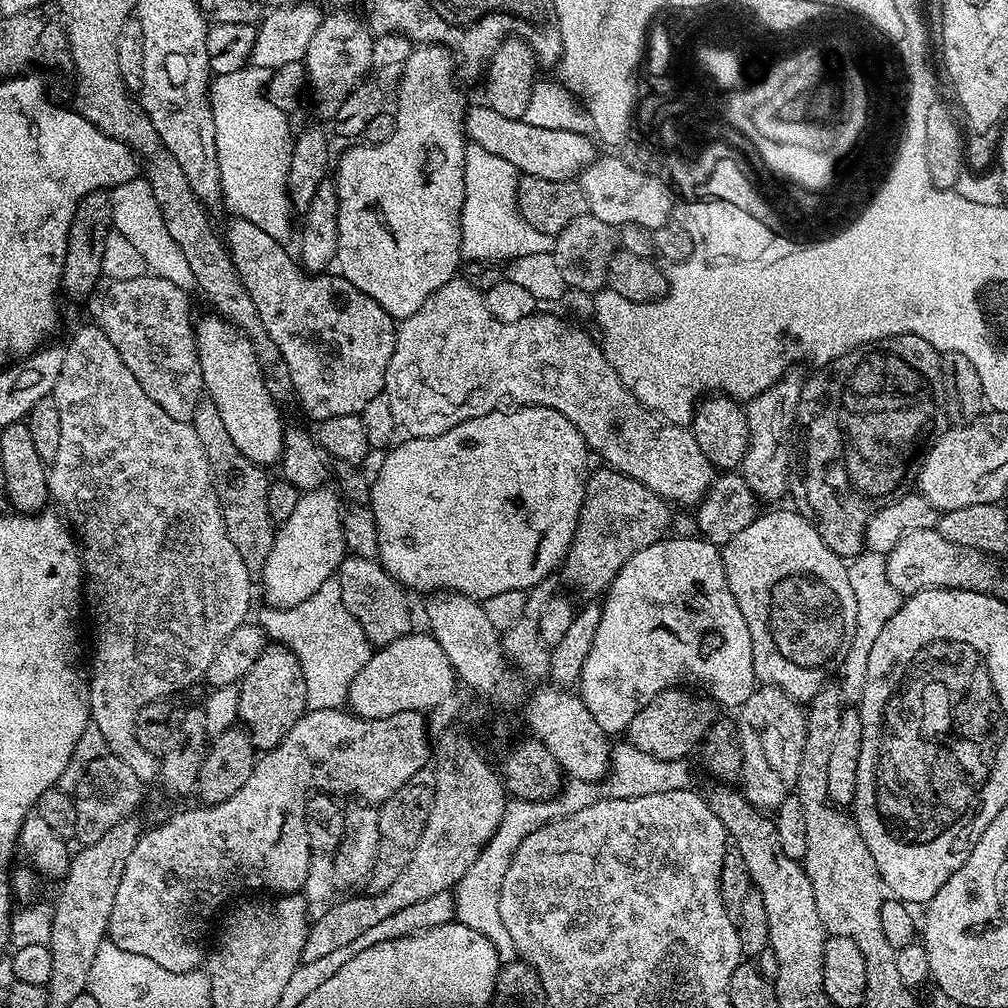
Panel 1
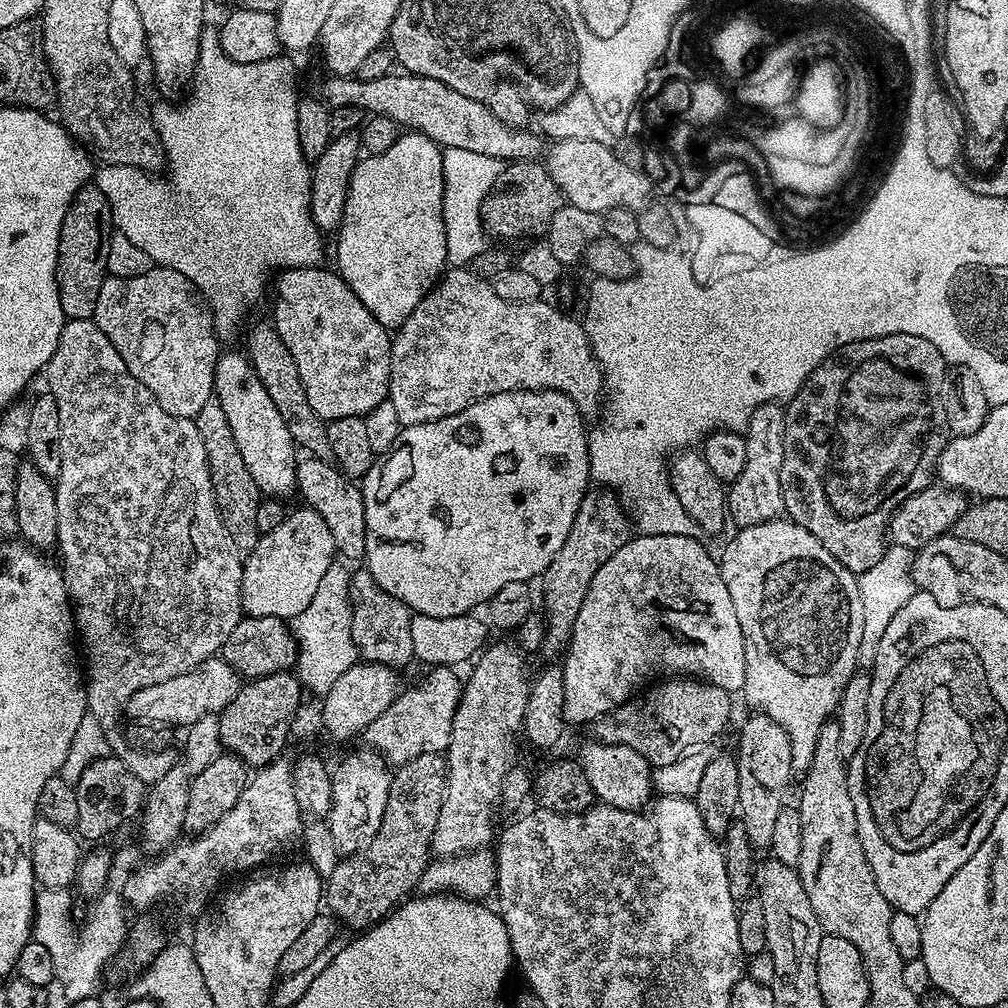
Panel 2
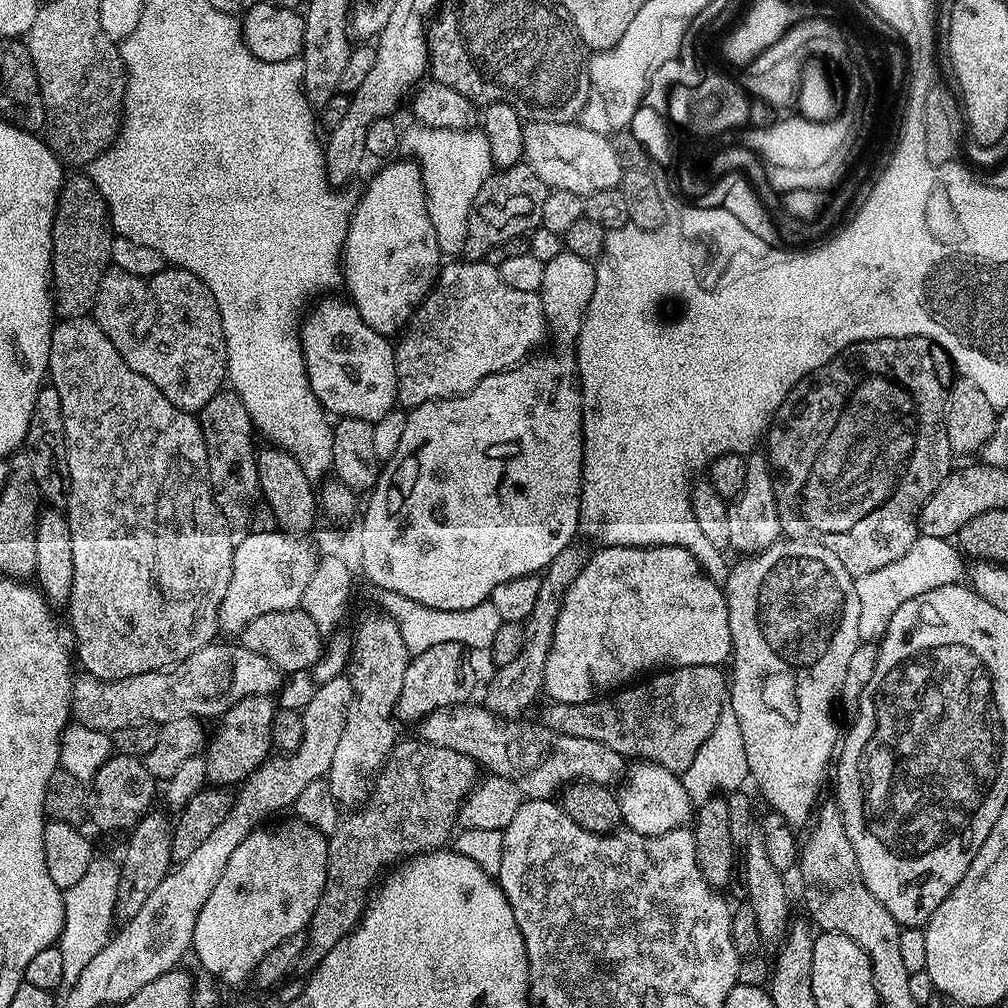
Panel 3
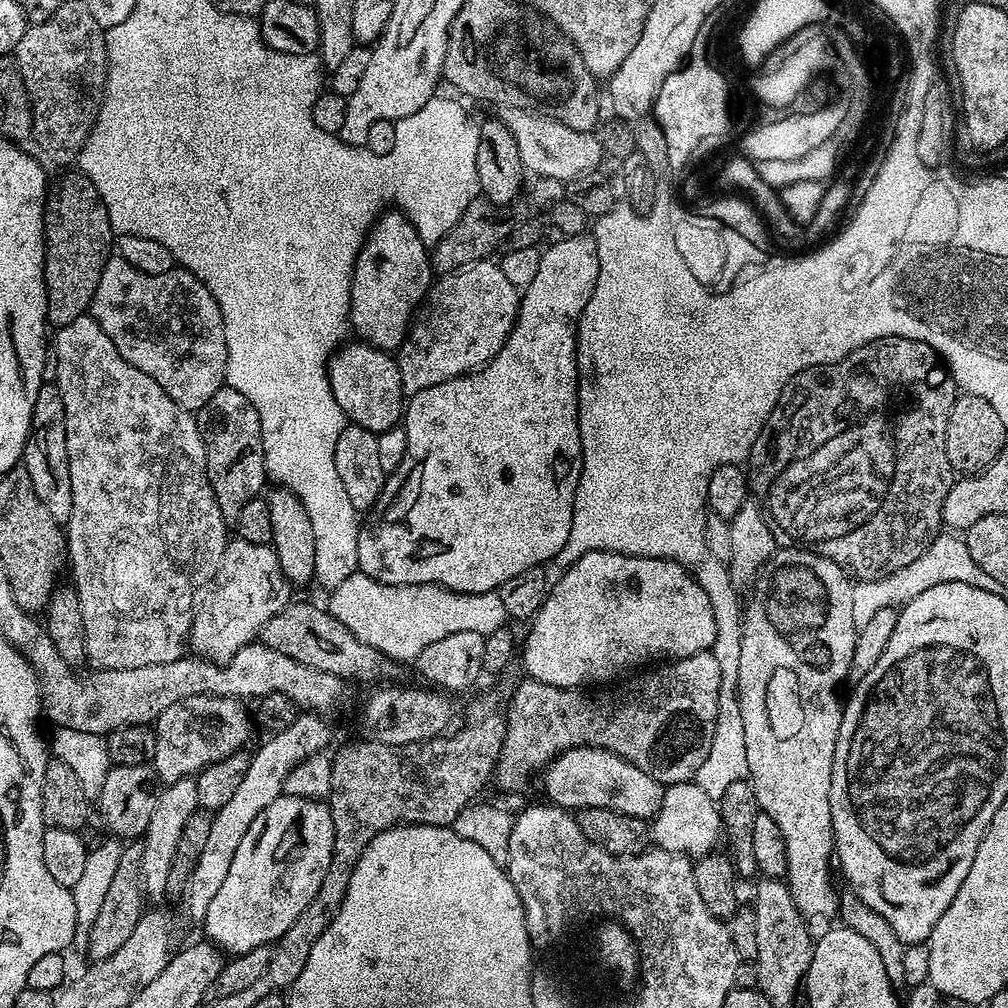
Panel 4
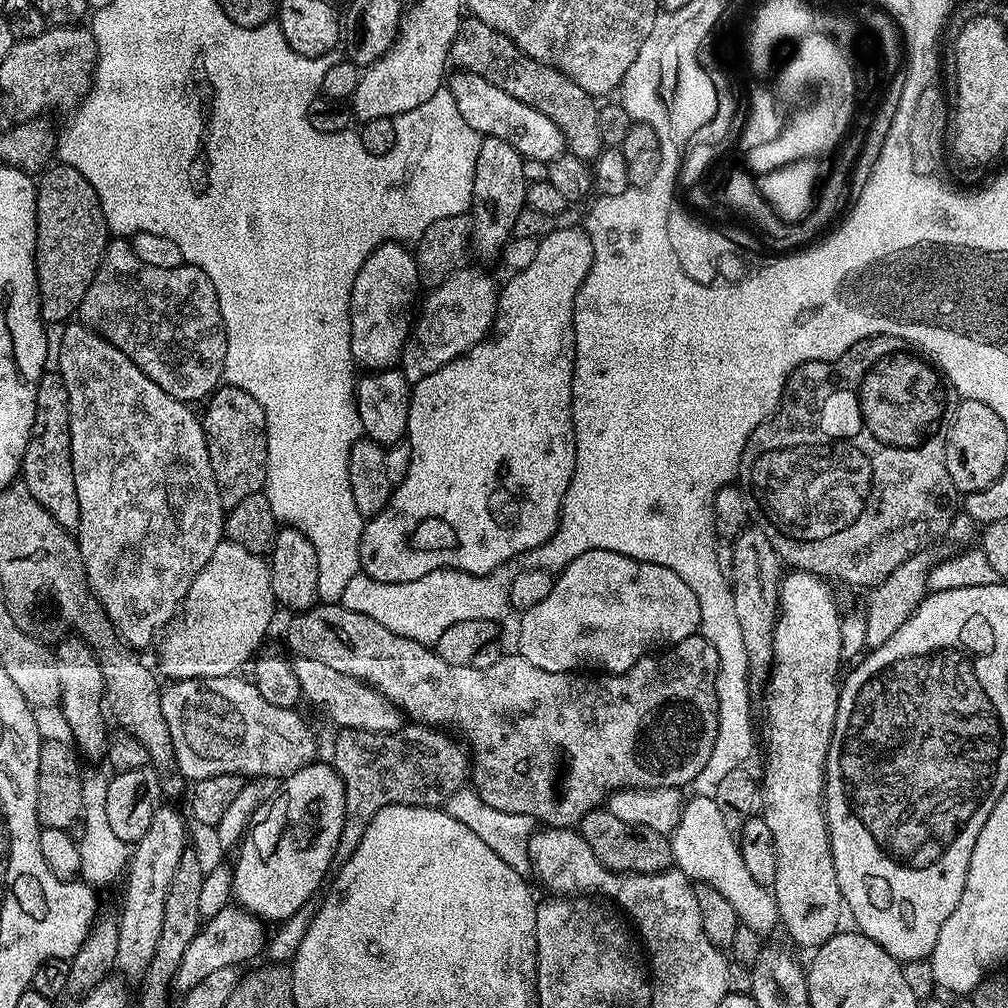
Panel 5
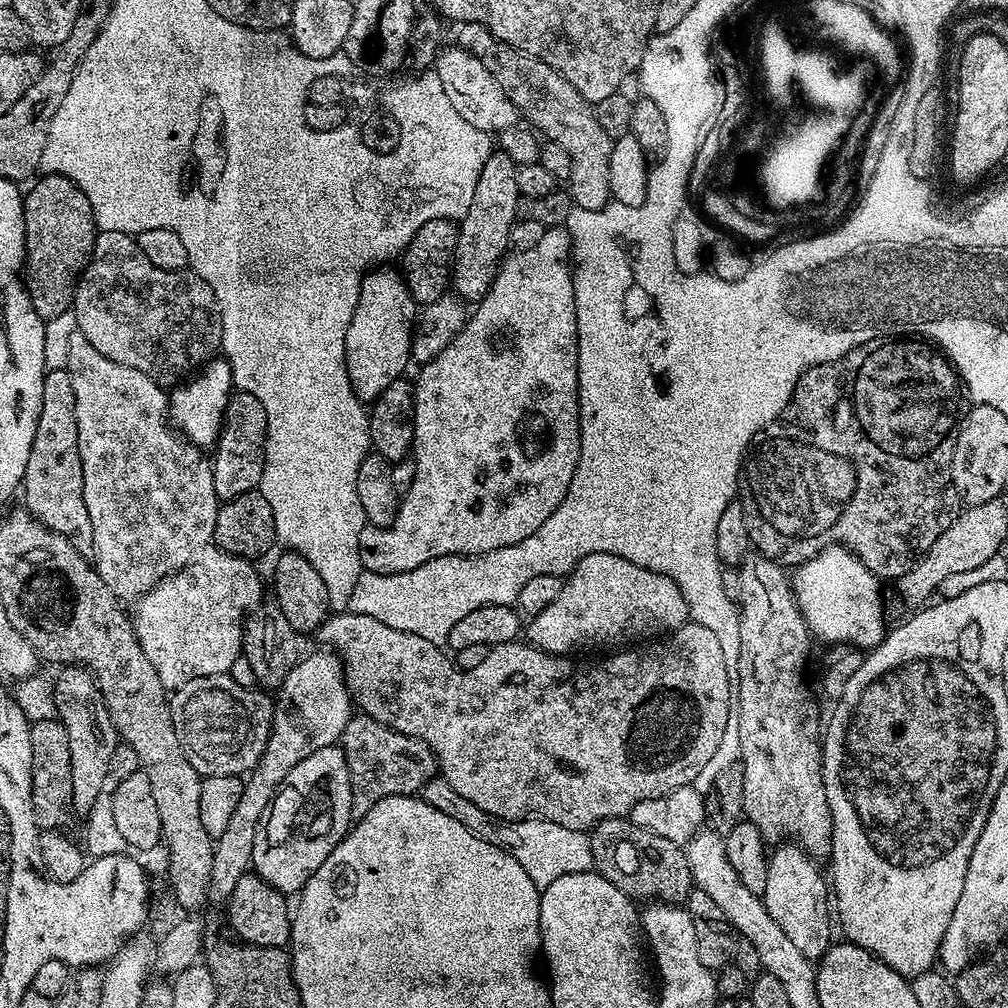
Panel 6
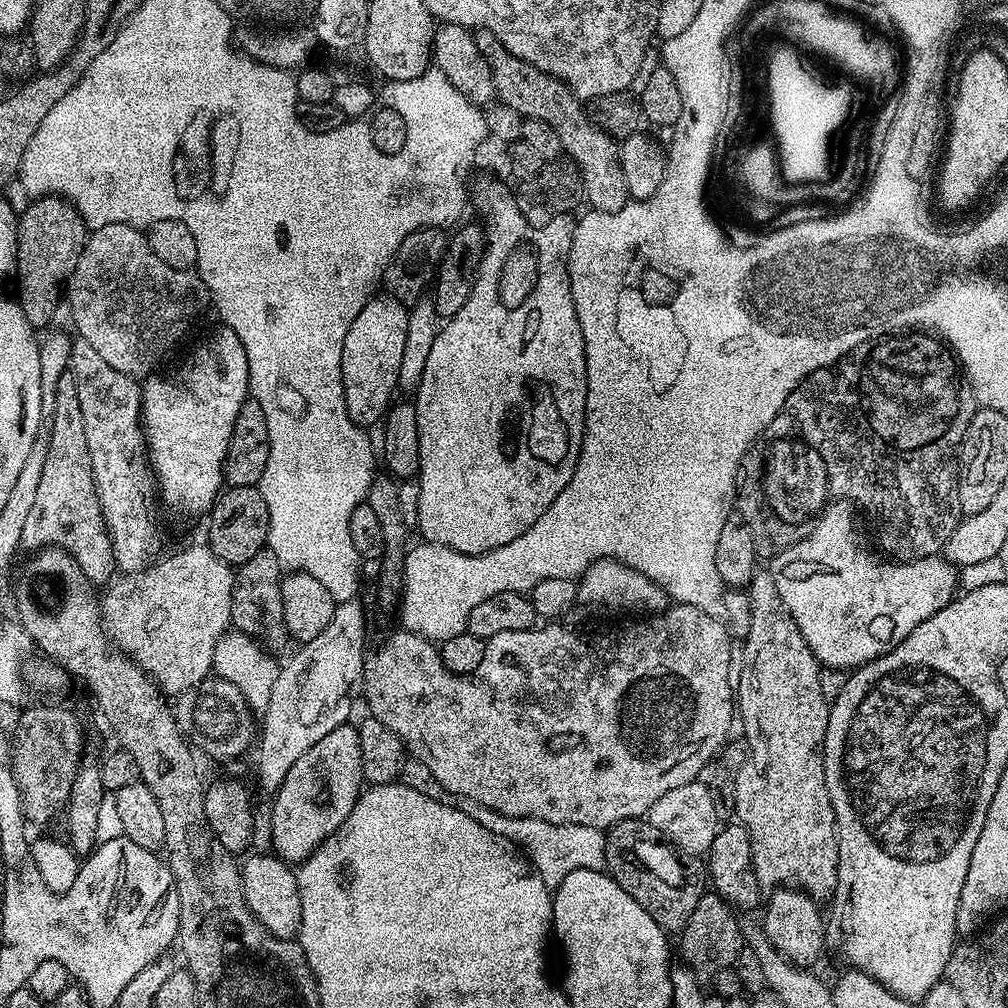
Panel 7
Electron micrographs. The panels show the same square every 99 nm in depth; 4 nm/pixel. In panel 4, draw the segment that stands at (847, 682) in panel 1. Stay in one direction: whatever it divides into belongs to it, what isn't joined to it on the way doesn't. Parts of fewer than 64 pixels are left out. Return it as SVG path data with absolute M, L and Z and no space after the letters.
M947 534L937 536L929 548L922 550L922 554L918 554L918 558L914 558L914 562L910 562L910 566L902 566L902 570L881 580L861 580L853 583L853 609L856 611L854 626L857 630L866 626L866 622L870 622L870 618L874 618L874 614L878 614L878 610L903 606L908 601L918 598L918 594L923 594L925 590L931 590L942 582L966 582L970 586L978 586L978 590L990 590L998 593L1005 591L995 578L990 578L990 574L986 574L978 566L978 562L974 562L970 550L966 550L964 539L956 534L948 535L952 536L947 536Z

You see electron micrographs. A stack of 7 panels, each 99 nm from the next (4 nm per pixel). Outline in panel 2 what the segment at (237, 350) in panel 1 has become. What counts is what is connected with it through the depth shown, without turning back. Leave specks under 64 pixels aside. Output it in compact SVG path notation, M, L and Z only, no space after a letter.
M224 350L216 359L214 399L222 406L230 422L234 443L242 453L242 462L246 462L246 470L250 470L250 478L254 478L254 486L258 486L260 493L268 498L288 498L288 495L293 495L297 491L298 447L243 351Z

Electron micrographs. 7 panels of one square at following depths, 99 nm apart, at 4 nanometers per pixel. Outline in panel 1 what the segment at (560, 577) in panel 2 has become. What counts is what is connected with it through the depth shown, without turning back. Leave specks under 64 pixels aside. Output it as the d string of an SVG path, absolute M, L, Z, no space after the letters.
M600 466L597 472L595 469L589 475L584 487L584 501L580 507L576 529L568 547L568 555L562 561L565 582L570 587L577 588L584 598L599 597L612 583L618 570L635 552L665 539L667 532L664 531L668 527L671 529L674 524L674 512L671 510L673 511L669 501L654 490L642 486L642 482L638 482L621 472L615 472L614 469L607 466Z

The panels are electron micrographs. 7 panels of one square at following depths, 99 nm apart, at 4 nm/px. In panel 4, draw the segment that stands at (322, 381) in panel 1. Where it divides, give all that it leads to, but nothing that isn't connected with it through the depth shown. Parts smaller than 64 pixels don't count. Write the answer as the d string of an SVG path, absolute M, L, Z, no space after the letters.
M363 342L345 343L336 349L328 365L328 377L334 398L351 423L374 433L382 433L401 423L406 393L396 356Z

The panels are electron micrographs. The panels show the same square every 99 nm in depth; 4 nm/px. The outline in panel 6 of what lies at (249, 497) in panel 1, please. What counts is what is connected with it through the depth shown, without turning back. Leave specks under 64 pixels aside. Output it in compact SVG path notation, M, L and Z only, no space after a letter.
M233 391L224 411L224 421L220 427L220 436L216 439L211 453L214 494L223 502L233 500L247 492L259 489L266 462L266 438L268 437L268 415L249 392Z

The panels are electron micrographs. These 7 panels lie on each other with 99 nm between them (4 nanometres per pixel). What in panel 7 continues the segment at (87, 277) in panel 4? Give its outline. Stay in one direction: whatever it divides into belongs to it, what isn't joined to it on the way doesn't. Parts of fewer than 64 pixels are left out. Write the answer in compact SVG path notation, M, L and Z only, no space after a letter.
M41 196L39 198L33 199L31 203L32 205L30 205L29 208L25 210L25 212L21 211L19 213L18 219L16 221L16 266L14 269L14 276L17 276L17 278L20 279L20 296L18 295L18 303L20 309L22 310L22 314L26 314L26 318L31 322L33 329L41 330L40 328L46 327L47 324L51 325L54 321L54 310L57 310L58 306L62 302L62 297L66 292L68 279L74 270L74 266L78 266L78 258L86 246L90 229L88 225L84 223L84 219L81 218L78 214L76 207L72 205L69 200L63 200L61 196Z

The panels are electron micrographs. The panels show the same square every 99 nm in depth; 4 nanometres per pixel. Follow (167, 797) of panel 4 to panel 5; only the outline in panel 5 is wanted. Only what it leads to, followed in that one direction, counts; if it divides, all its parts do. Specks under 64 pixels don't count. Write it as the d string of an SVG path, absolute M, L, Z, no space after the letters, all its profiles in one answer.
M161 806L150 821L146 834L142 834L142 838L131 849L126 879L123 881L124 913L118 916L120 930L116 968L124 971L125 977L139 977L145 972L158 946L158 934L162 934L162 913L166 907L166 890L170 890L170 882L174 882L174 870L178 870L178 862L186 851L185 817L182 812L181 816L178 809Z

